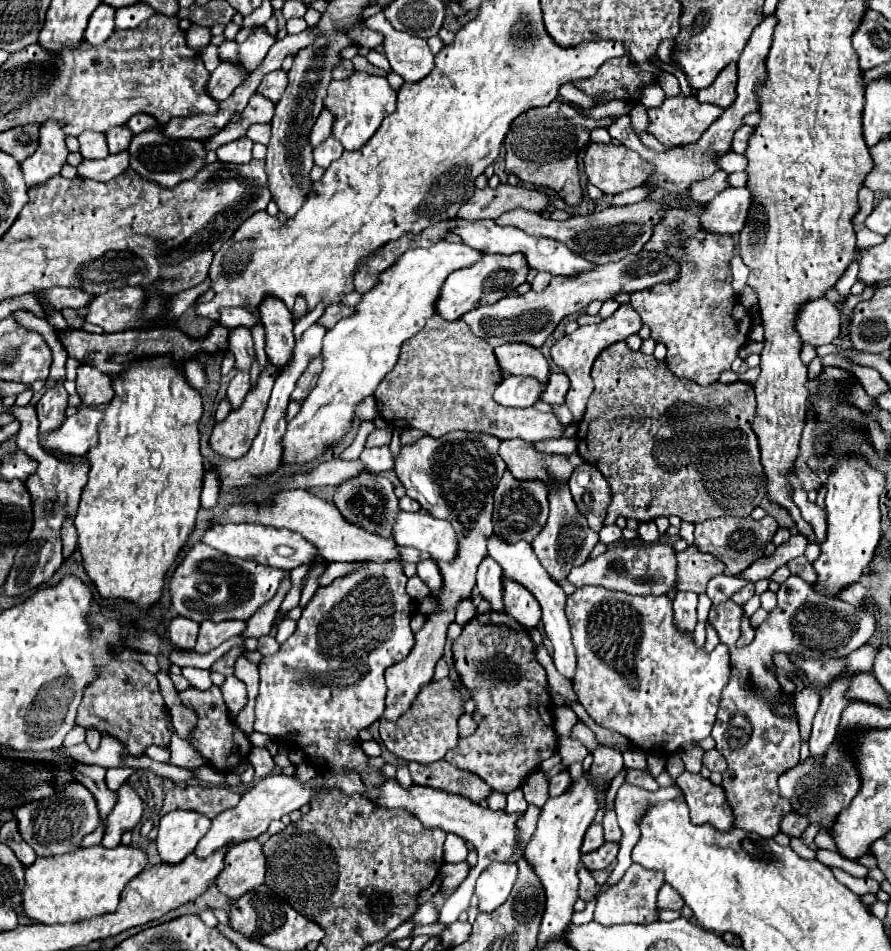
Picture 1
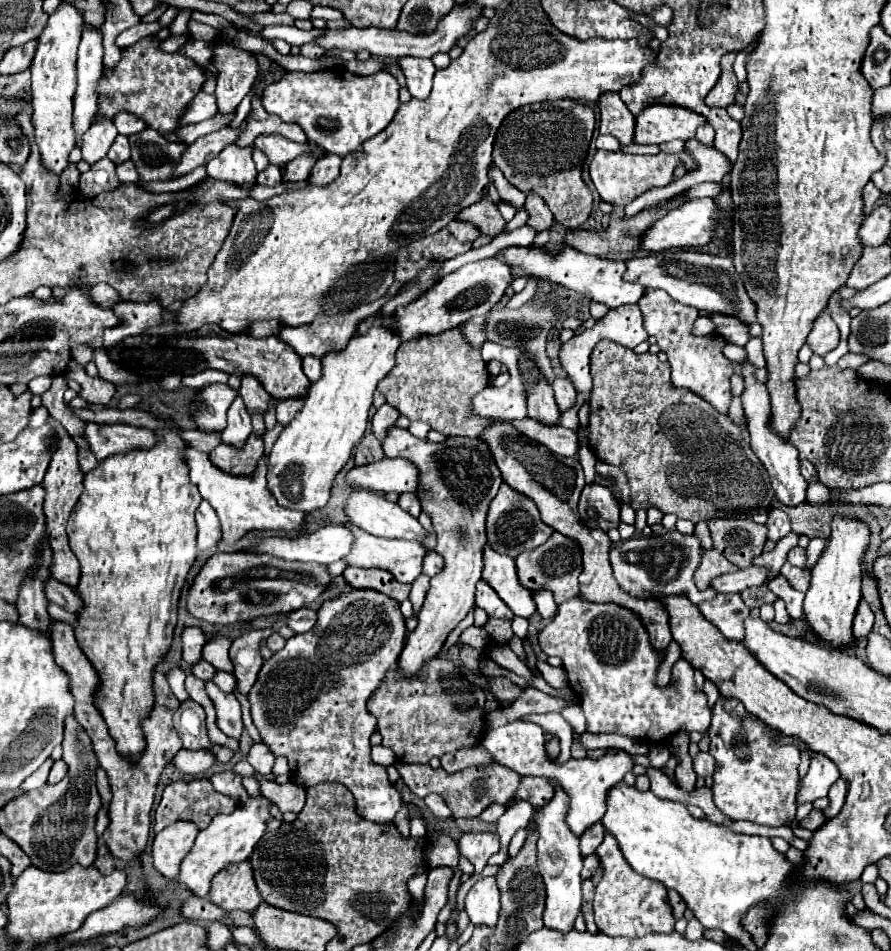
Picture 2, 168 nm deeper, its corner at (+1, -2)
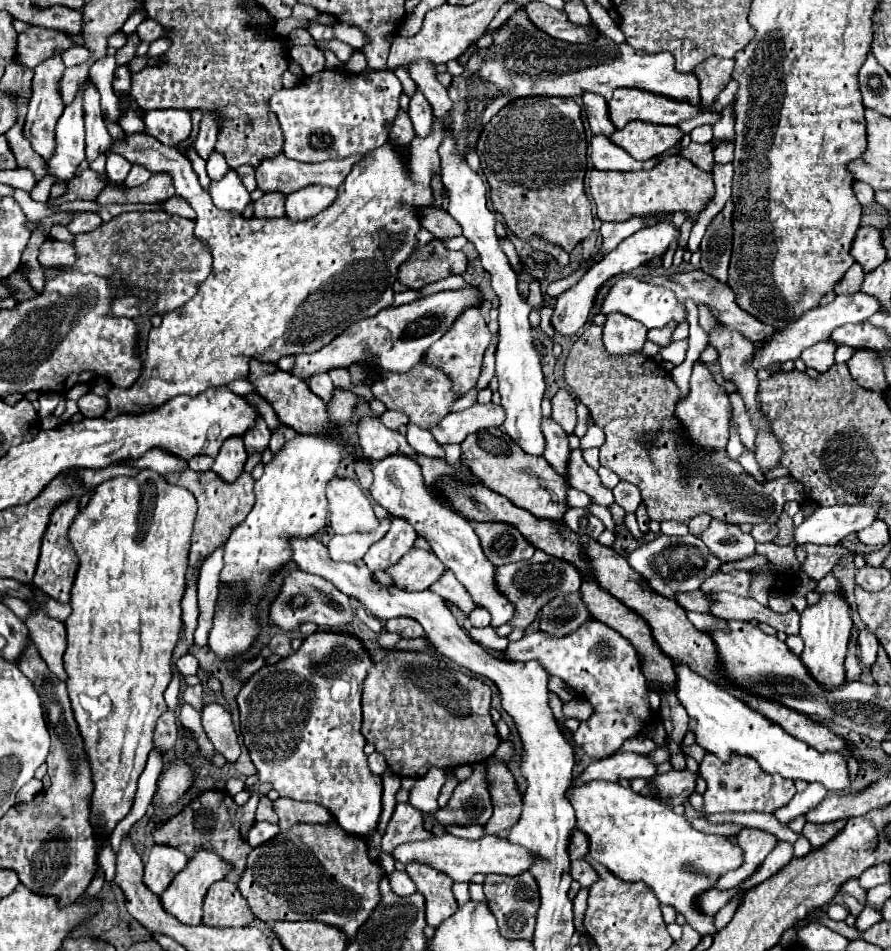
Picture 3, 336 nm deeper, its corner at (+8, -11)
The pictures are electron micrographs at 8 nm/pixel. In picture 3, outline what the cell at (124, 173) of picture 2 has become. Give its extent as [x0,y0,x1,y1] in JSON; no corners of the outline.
[125,165,151,187]

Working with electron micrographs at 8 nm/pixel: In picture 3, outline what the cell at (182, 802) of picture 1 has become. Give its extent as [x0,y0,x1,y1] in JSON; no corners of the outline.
[153,789,259,883]

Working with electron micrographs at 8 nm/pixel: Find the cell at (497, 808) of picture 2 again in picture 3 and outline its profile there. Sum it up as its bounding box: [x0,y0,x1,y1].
[447,825,485,839]

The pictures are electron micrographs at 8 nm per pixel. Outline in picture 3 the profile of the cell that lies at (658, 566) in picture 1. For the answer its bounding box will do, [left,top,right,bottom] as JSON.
[627,533,721,599]

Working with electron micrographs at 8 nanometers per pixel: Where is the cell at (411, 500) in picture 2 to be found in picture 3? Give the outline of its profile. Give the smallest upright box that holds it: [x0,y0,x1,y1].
[363,517,417,571]

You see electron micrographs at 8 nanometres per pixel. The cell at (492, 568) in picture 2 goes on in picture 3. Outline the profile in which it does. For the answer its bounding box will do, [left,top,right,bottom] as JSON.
[369,455,515,625]

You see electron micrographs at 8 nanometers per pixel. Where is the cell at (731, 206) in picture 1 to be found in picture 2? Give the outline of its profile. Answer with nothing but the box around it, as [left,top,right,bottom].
[640,198,718,252]

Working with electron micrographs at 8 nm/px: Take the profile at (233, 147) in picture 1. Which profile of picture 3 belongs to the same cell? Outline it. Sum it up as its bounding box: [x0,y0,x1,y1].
[209,169,251,213]

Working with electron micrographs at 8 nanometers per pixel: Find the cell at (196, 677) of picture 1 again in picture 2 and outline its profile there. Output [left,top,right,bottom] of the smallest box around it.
[206,682,242,740]

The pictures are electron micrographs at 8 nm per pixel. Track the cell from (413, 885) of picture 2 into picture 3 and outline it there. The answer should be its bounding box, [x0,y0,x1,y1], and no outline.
[389,871,415,897]

